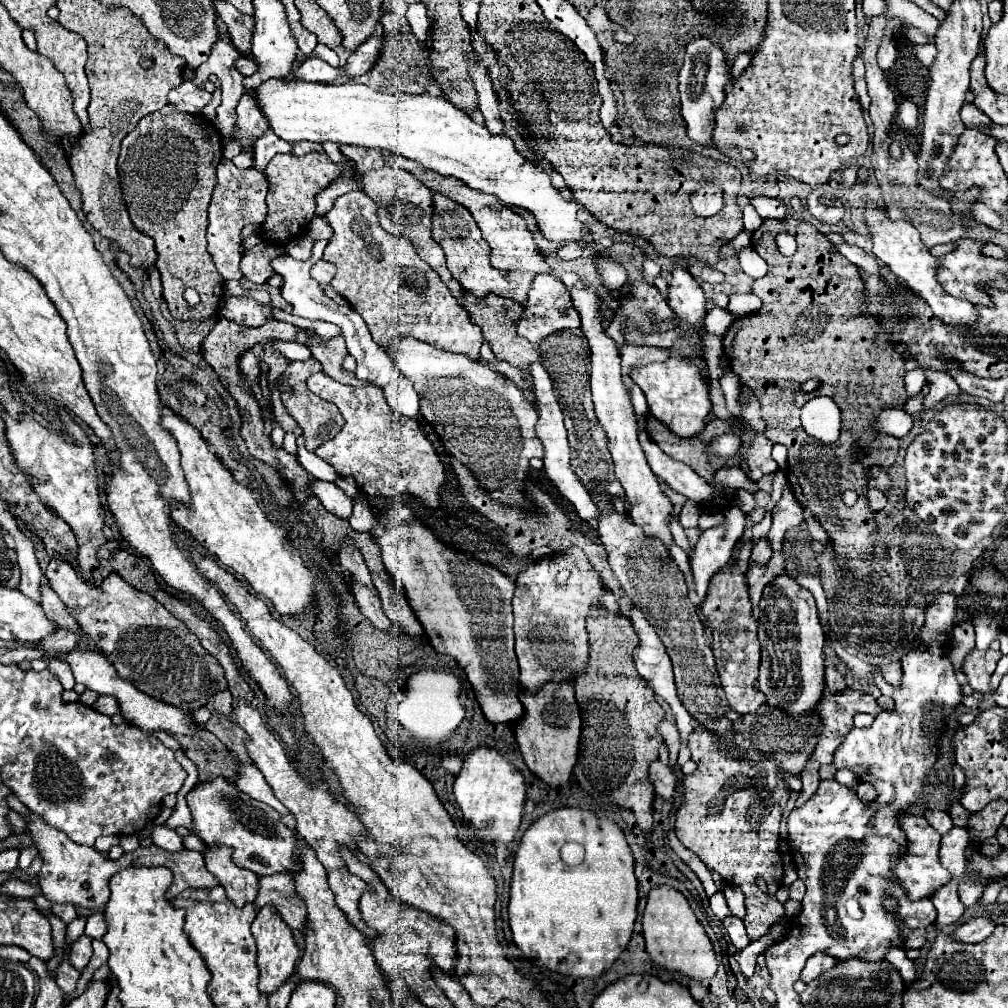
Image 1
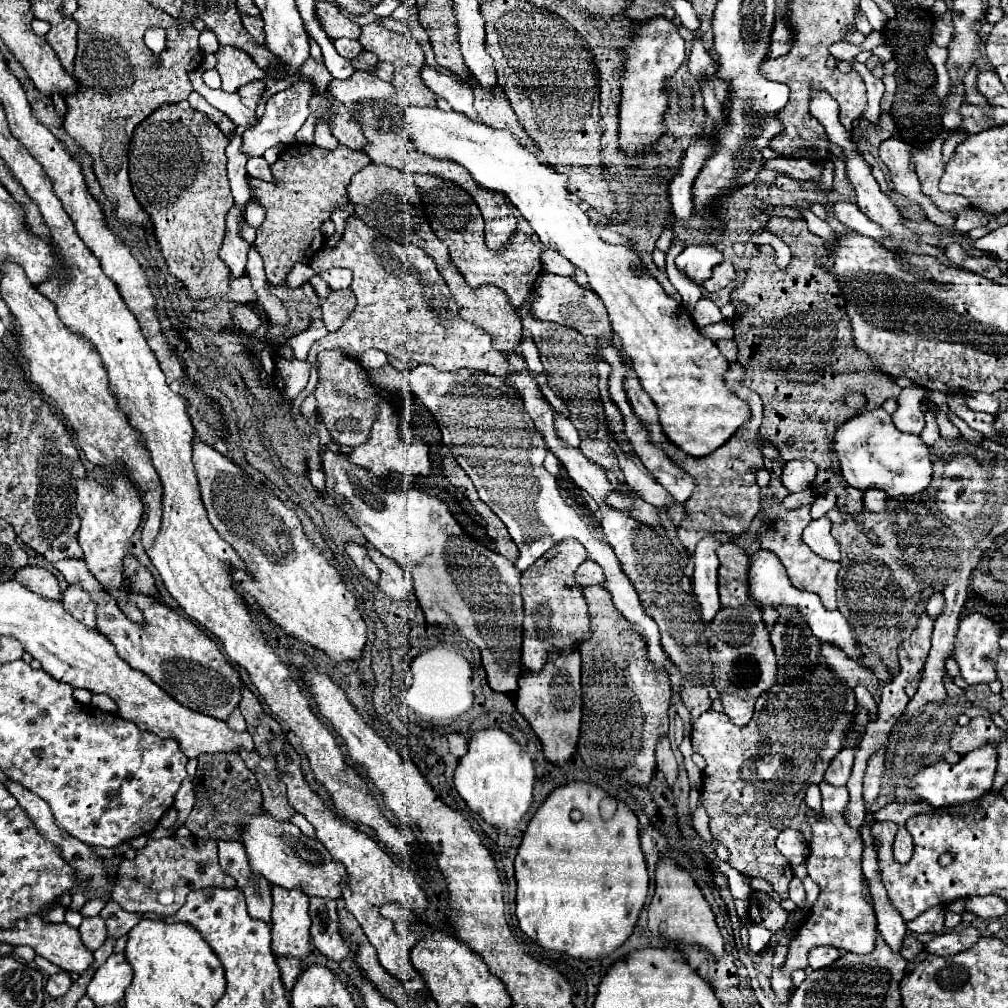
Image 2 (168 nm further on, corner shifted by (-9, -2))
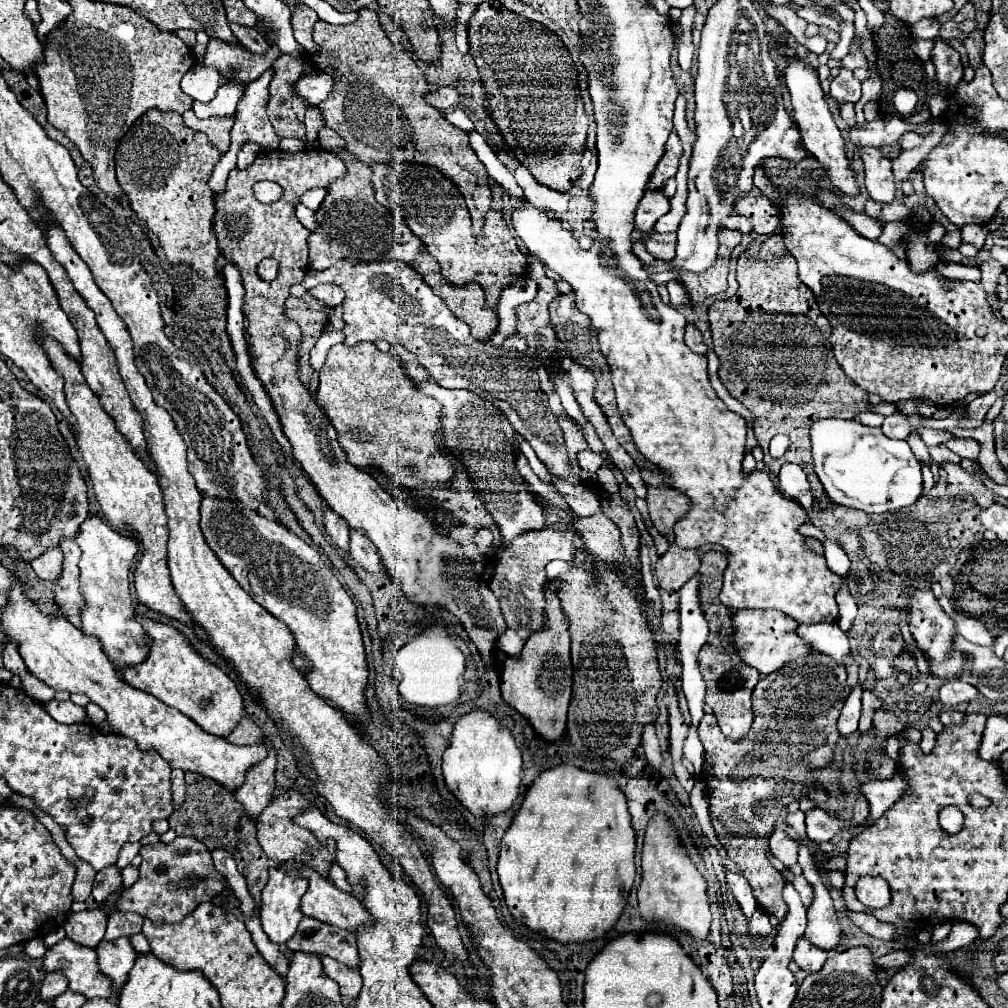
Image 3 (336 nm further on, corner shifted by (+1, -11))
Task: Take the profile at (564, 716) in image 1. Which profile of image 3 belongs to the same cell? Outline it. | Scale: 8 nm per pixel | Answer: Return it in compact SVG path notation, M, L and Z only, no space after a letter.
M549 579L545 585L545 627L535 631L525 641L519 659L507 657L501 671L501 695L503 699L515 707L521 715L529 719L533 729L547 741L557 741L565 733L567 721L567 705L571 699L571 677L573 665L569 657L569 621L561 611L561 601L553 581Z

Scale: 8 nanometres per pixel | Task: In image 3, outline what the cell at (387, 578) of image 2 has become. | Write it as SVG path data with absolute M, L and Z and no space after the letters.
M351 531L349 553L367 571L373 571L373 573L381 571L381 559L379 559L373 543L369 543L369 539L365 539L365 531Z

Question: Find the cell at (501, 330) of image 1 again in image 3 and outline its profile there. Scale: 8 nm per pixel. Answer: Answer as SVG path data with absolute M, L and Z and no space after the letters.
M421 253L421 255L417 255L417 259L413 259L411 265L417 265L417 271L419 271L421 277L425 279L425 283L433 289L433 293L439 295L439 297L445 301L445 305L449 305L449 309L451 309L459 319L463 319L463 321L471 327L471 335L473 335L473 339L487 341L487 339L493 335L493 331L495 331L497 325L499 325L499 319L497 319L497 313L495 313L491 307L487 307L487 303L485 303L485 295L483 295L479 283L465 283L465 285L457 287L457 285L445 281L445 279L441 277L441 273L439 273L439 265L437 265L437 261L435 261L429 253Z

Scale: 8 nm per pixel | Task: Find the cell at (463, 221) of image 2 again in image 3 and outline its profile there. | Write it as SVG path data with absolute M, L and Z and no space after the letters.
M393 161L371 163L371 169L375 199L391 213L393 203L397 203L397 213L405 217L409 229L437 259L441 275L453 285L477 281L485 291L487 305L495 309L501 291L515 279L515 271L525 267L527 261L527 255L517 249L515 237L507 227L503 215L495 209L489 209L481 233L475 235L461 191L441 171L435 171L435 167L409 161Z

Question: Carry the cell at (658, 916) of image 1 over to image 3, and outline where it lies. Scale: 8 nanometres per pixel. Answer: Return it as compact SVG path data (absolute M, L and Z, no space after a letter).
M655 813L649 819L645 831L645 843L641 851L643 879L639 885L639 909L647 921L661 921L667 925L681 927L689 931L695 939L705 939L711 925L711 909L707 895L707 881L691 863L689 853L665 813Z

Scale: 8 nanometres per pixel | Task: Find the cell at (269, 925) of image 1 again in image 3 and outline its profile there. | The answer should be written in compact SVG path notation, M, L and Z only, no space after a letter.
M271 865L269 867L269 881L267 881L267 885L263 889L263 895L261 895L261 901L263 901L261 925L263 925L263 931L267 933L267 937L273 943L283 945L287 939L291 939L295 935L295 931L297 931L297 927L303 919L301 897L305 895L307 885L309 885L309 881L305 877L301 877L297 869L285 871L281 865Z

